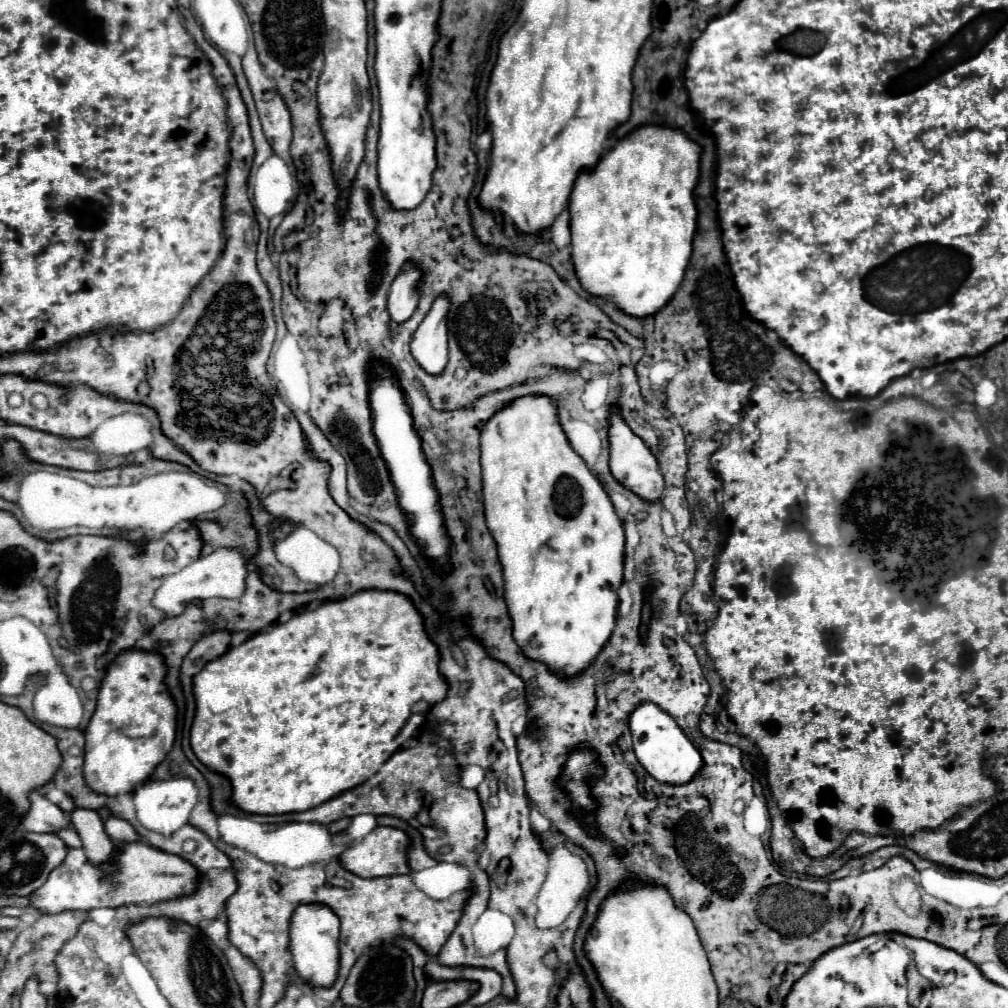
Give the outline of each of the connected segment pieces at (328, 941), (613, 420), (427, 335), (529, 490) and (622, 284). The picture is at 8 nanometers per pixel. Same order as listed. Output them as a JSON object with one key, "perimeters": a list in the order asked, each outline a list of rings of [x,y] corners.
{"perimeters":[[[[300,903],[290,919],[290,955],[308,989],[330,989],[340,973],[340,919],[324,903]]],[[[612,411],[608,423],[610,423],[608,425],[608,439],[610,439],[610,431],[612,431],[612,447],[610,447],[610,471],[612,471],[612,475],[622,485],[632,489],[636,495],[640,495],[648,501],[660,499],[664,493],[664,477],[660,473],[658,461],[656,461],[654,453],[650,451],[650,447],[628,427],[628,423],[620,415],[620,411]]],[[[446,293],[438,295],[410,343],[412,357],[432,375],[442,373],[448,363],[448,309],[450,297]]],[[[524,395],[510,401],[506,407],[496,411],[484,425],[480,435],[482,447],[482,497],[484,497],[484,513],[486,525],[498,545],[498,557],[504,567],[504,597],[508,601],[508,611],[514,623],[514,637],[516,643],[524,649],[524,655],[536,661],[544,661],[556,675],[572,677],[586,669],[590,661],[594,661],[596,653],[600,653],[602,645],[612,635],[616,615],[618,615],[618,587],[622,583],[622,569],[624,569],[624,525],[618,517],[608,493],[604,491],[598,477],[588,469],[586,461],[572,449],[562,425],[560,413],[554,399],[546,395]]],[[[640,125],[608,149],[592,169],[580,171],[570,195],[570,231],[574,269],[588,293],[614,299],[632,317],[652,315],[672,299],[692,255],[698,219],[694,189],[700,175],[700,153],[702,147],[682,129]]]]}

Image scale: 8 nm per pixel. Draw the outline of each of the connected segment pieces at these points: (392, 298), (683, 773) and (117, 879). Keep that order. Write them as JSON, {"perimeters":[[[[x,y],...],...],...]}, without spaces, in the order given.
{"perimeters":[[[[404,263],[388,295],[388,313],[394,323],[404,323],[418,305],[418,283],[422,269],[418,263]]],[[[644,703],[632,713],[630,729],[634,739],[634,751],[642,767],[660,783],[664,785],[686,785],[700,775],[704,769],[704,759],[700,751],[692,745],[692,741],[682,733],[676,721],[664,713],[660,707],[652,703]]],[[[124,843],[114,865],[94,867],[82,849],[70,849],[68,857],[56,867],[48,881],[32,895],[32,907],[42,913],[58,913],[66,909],[90,911],[96,907],[122,905],[158,905],[196,893],[200,885],[200,869],[190,861],[164,853],[148,843]]]]}

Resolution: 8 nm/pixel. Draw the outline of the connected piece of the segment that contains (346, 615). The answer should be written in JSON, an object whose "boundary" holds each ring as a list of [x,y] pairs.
{"boundary":[[[362,589],[350,597],[340,601],[324,601],[316,609],[296,613],[288,623],[274,625],[272,629],[256,633],[250,641],[228,649],[222,657],[210,661],[196,677],[194,677],[194,695],[196,695],[196,717],[190,731],[190,743],[196,757],[212,771],[218,771],[232,781],[232,799],[246,813],[292,813],[312,809],[360,783],[364,783],[376,769],[398,751],[412,733],[422,727],[426,721],[428,709],[440,703],[448,693],[448,681],[442,677],[440,669],[440,649],[428,637],[424,629],[424,617],[414,607],[412,599],[396,593],[396,591],[378,591],[378,589]]]}

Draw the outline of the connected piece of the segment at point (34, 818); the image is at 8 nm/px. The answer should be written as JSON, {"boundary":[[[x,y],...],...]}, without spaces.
{"boundary":[[[38,791],[30,793],[30,811],[22,819],[20,827],[24,831],[34,831],[34,833],[58,833],[62,829],[70,827],[68,813],[64,813],[58,805],[42,797]]]}

